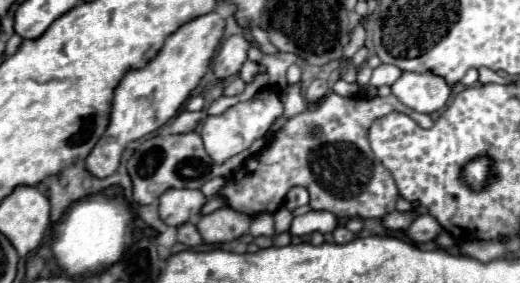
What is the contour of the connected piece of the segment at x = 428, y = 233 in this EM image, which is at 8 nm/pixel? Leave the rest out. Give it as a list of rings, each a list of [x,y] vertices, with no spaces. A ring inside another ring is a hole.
[[[419,215],[411,227],[407,229],[407,235],[415,241],[415,243],[429,243],[435,239],[437,233],[441,233],[443,227],[431,217],[431,215]]]

